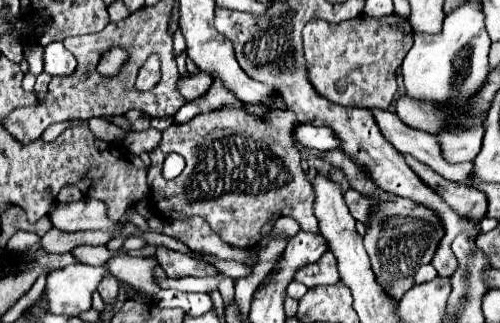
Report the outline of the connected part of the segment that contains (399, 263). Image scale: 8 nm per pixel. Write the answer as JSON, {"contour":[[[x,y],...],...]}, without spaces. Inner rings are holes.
{"contour":[[[329,150],[323,154],[323,158],[329,160],[333,166],[339,166],[345,172],[351,188],[381,200],[379,206],[373,208],[373,214],[369,220],[371,224],[367,228],[363,242],[365,242],[365,250],[371,258],[371,266],[373,266],[373,272],[377,276],[377,282],[387,286],[385,288],[387,294],[391,294],[395,300],[401,300],[401,296],[413,286],[413,276],[419,270],[419,266],[423,262],[433,260],[435,248],[439,246],[439,240],[443,238],[443,226],[441,226],[437,212],[433,212],[431,208],[423,208],[421,204],[415,204],[413,200],[399,198],[399,196],[393,196],[393,194],[379,190],[371,182],[371,178],[367,176],[367,172],[363,168],[359,168],[341,150]]]}

